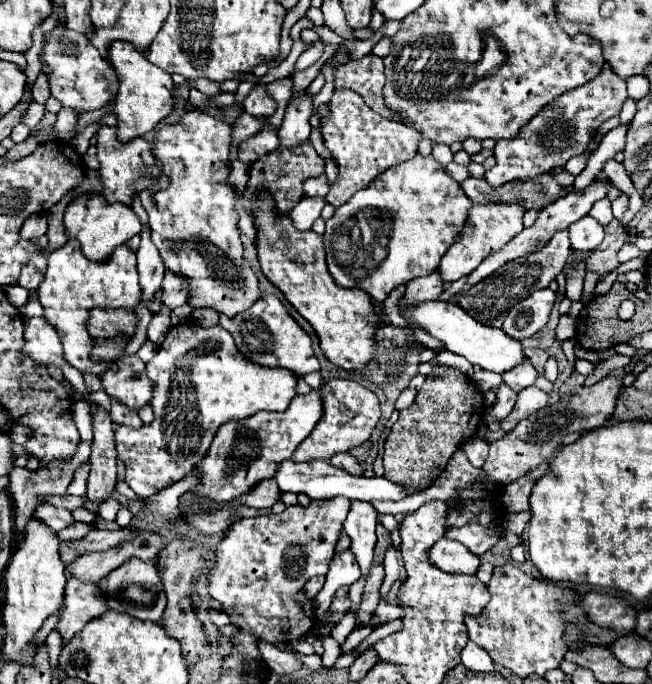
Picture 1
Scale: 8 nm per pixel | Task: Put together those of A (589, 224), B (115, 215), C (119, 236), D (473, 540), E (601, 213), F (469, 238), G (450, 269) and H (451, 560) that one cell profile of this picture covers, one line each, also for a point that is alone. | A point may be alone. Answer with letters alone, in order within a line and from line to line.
A
B C
D
E
F G
H

